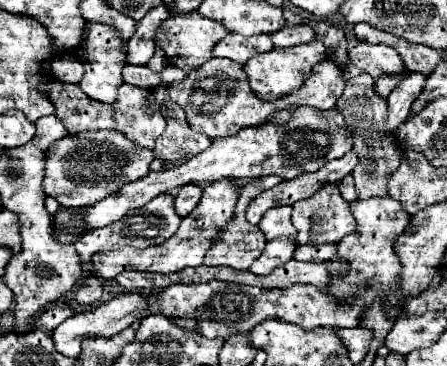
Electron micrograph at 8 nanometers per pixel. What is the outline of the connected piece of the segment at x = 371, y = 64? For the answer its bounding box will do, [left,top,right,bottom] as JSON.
[344,41,404,79]

